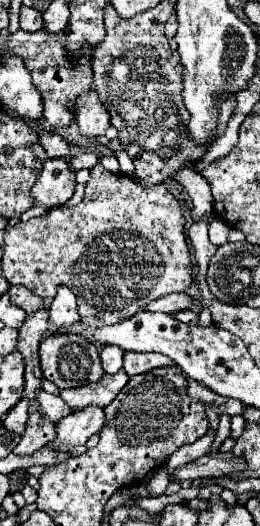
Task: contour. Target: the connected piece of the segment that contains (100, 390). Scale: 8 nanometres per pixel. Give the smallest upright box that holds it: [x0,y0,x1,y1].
[60,369,128,411]

